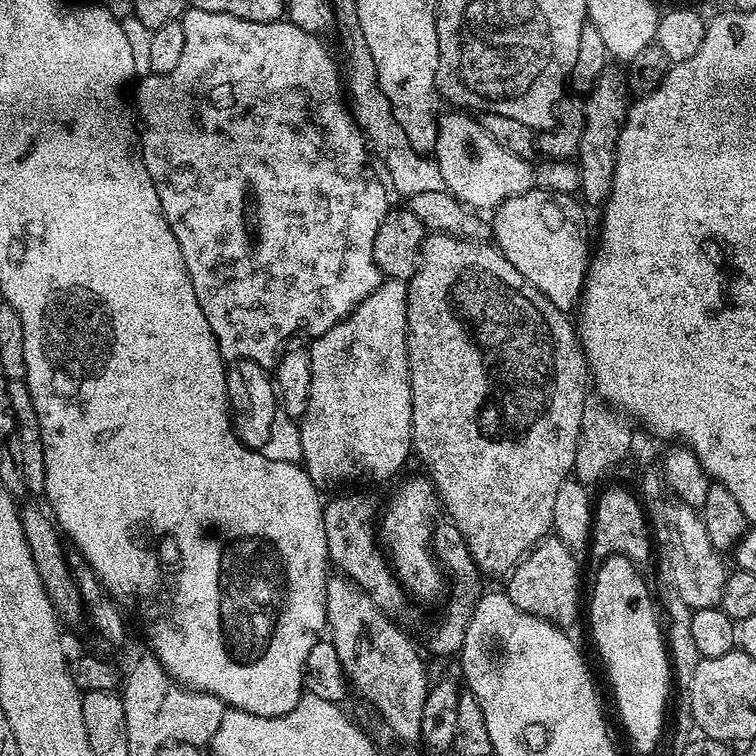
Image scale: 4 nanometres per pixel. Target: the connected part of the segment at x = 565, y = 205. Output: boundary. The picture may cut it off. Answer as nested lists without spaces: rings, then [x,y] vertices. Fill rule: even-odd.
[[[534,186],[529,192],[523,192],[504,201],[495,209],[496,221],[491,221],[490,228],[494,233],[497,247],[503,252],[504,257],[512,263],[514,270],[522,274],[535,288],[542,290],[554,306],[558,306],[568,314],[579,305],[584,290],[584,278],[588,275],[588,262],[590,259],[590,244],[588,248],[588,228],[580,221],[580,208],[575,204],[575,199],[564,194],[553,195],[545,192],[543,188]]]

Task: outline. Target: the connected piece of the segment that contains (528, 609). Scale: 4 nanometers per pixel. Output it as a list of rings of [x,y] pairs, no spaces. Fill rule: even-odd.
[[[549,534],[521,560],[520,565],[507,577],[507,596],[514,602],[518,610],[522,610],[531,616],[537,616],[543,620],[549,620],[557,628],[572,630],[576,619],[582,616],[582,600],[580,604],[580,564],[577,553],[570,549],[557,538],[555,534]]]

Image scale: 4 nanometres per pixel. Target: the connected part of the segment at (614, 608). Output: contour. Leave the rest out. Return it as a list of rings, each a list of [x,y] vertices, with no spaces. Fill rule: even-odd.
[[[609,556],[603,561],[604,564],[596,572],[596,581],[592,584],[592,601],[587,601],[586,604],[586,620],[588,616],[588,624],[592,627],[592,640],[596,643],[596,652],[600,655],[600,660],[604,663],[604,668],[608,671],[608,684],[612,687],[612,696],[616,699],[616,712],[620,715],[620,720],[624,723],[624,728],[628,731],[628,736],[632,739],[632,744],[640,752],[652,752],[660,744],[660,735],[664,732],[664,715],[669,715],[670,706],[668,710],[668,695],[673,695],[674,692],[674,677],[673,677],[673,664],[670,659],[669,646],[666,643],[666,632],[662,627],[660,628],[660,620],[656,617],[658,614],[658,604],[654,599],[653,589],[648,589],[646,581],[640,577],[641,569],[632,561],[625,558],[625,556]]]

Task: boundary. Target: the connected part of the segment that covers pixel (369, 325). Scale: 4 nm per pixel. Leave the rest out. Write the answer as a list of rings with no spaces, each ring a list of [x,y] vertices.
[[[385,279],[361,304],[357,304],[345,320],[340,320],[330,330],[311,341],[312,382],[308,398],[308,410],[299,421],[302,438],[303,463],[313,480],[340,484],[343,480],[384,480],[392,476],[408,460],[412,447],[412,379],[408,376],[408,285],[403,280]]]

